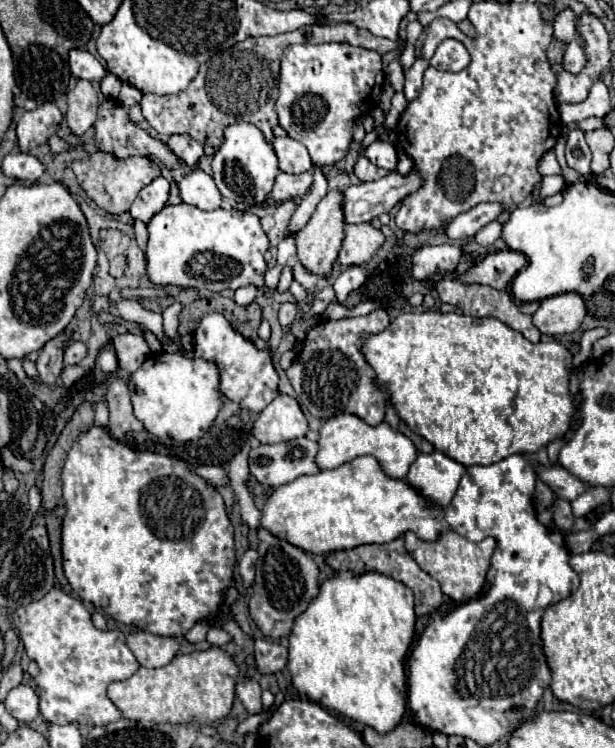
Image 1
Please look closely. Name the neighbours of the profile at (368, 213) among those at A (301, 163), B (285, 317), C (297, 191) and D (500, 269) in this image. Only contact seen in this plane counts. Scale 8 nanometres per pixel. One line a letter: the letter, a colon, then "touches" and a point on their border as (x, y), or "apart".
A: apart
B: apart
C: apart
D: apart

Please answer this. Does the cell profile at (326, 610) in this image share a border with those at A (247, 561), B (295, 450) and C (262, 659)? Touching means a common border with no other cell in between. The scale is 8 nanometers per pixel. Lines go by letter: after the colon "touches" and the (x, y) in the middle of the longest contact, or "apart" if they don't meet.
A: apart
B: apart
C: touches (287, 657)

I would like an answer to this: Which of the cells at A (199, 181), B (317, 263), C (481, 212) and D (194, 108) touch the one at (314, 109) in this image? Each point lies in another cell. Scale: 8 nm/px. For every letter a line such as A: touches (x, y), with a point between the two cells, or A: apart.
A: apart
B: touches (312, 212)
C: apart
D: touches (312, 43)

